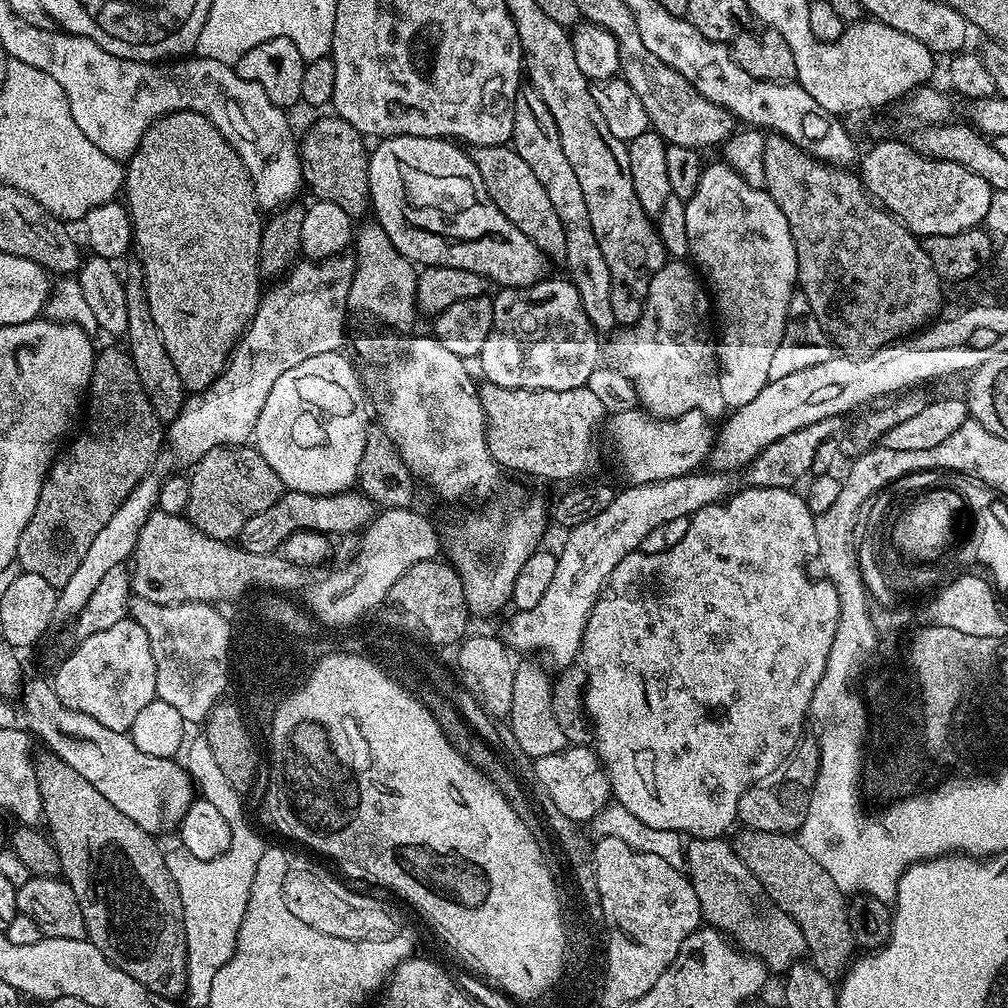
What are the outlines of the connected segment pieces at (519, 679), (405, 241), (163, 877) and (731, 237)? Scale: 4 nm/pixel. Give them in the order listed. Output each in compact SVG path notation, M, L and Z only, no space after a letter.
M524 658L521 659L524 661L519 661L519 663L516 664L516 673L514 674L514 702L510 702L510 710L508 711L508 715L506 717L506 723L509 724L510 727L512 727L512 736L514 739L516 739L516 744L518 747L521 748L522 751L525 752L526 755L530 756L529 758L537 758L539 756L544 755L552 755L552 754L558 754L560 751L564 750L566 747L566 741L563 736L562 728L558 724L558 720L554 716L554 698L552 697L552 687L553 687L553 681L554 676L551 672L548 673L546 669L543 668L542 665L539 664L539 659L536 658Z
M390 136L377 144L368 158L370 208L376 211L375 223L386 230L390 242L404 257L420 266L474 270L500 288L525 288L545 279L544 252L494 206L478 166L459 143L438 136Z
M44 754L36 760L38 790L42 794L43 819L48 820L47 831L58 850L63 879L72 885L82 906L82 918L86 918L87 939L92 941L102 954L118 970L126 970L130 978L138 978L154 994L169 998L180 998L188 991L188 951L186 950L186 926L182 898L178 886L164 861L165 853L156 845L157 837L142 830L138 822L130 822L122 810L110 806L78 770L66 766L59 757Z
M717 162L717 164L712 165L709 163L703 169L701 178L698 179L697 189L694 190L693 196L686 201L684 209L686 210L688 256L690 257L691 263L698 269L699 275L706 281L707 287L714 297L715 319L716 316L720 319L720 332L718 328L718 339L715 341L715 345L716 359L720 366L722 402L724 403L725 409L728 410L741 408L742 406L746 406L746 402L753 400L768 385L770 380L770 362L773 359L773 355L777 353L779 343L782 342L788 322L790 302L798 288L798 254L794 250L794 238L790 234L790 222L786 222L786 214L782 214L782 210L778 210L778 202L774 202L774 198L770 198L768 192L764 191L763 188L750 186L750 182L746 182L729 164L723 162Z

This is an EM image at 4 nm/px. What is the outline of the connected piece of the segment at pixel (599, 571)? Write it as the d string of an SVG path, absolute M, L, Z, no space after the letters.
M697 470L662 482L632 484L624 489L621 487L614 502L610 502L610 506L606 506L602 514L590 518L590 522L582 522L582 526L571 529L565 535L568 537L564 540L564 549L559 549L557 570L553 582L547 587L545 597L533 609L512 612L513 616L509 618L504 632L502 631L504 643L516 654L549 652L556 659L557 669L576 662L588 616L607 586L614 566L618 566L618 562L622 562L626 554L637 551L642 538L646 538L646 534L654 530L654 526L662 526L662 522L671 522L672 519L683 516L691 518L707 504L721 503L737 487L734 477L736 476L731 471Z

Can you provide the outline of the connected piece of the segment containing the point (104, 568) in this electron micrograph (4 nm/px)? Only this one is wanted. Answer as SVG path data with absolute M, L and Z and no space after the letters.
M156 474L143 476L138 482L138 486L134 486L134 490L130 490L130 494L124 499L122 506L118 506L118 510L114 510L114 518L110 518L110 522L106 522L106 526L102 526L102 531L95 536L90 550L86 550L86 555L78 565L78 570L74 570L70 582L66 582L64 587L59 589L56 598L56 615L61 621L63 619L71 621L79 616L80 611L86 606L86 602L90 602L90 594L94 594L98 582L102 582L102 577L108 571L121 567L131 557L135 544L138 542L139 531L142 530L142 526L146 524L146 520L150 518L160 503L160 481L161 477Z

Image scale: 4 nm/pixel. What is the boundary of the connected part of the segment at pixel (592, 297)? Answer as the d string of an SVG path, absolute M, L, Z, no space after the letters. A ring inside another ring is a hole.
M531 86L521 87L516 96L514 106L514 130L510 141L511 147L534 170L534 178L542 182L542 190L550 197L558 218L562 218L562 226L566 230L566 272L567 279L578 290L578 298L582 298L582 310L586 310L586 318L590 318L592 327L597 333L608 334L617 327L614 310L610 306L610 266L606 266L606 258L602 258L602 250L598 246L598 238L594 238L594 226L590 226L590 210L586 210L586 198L582 195L582 186L574 170L570 167L566 153L562 150L562 138L558 134L558 122L554 122L554 114L542 102L542 94Z

